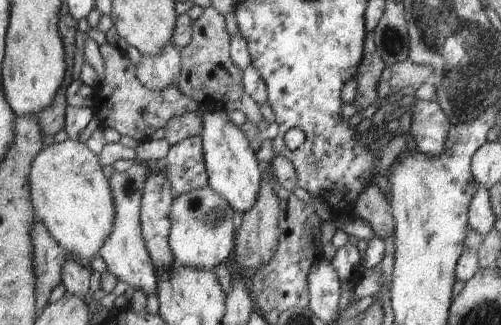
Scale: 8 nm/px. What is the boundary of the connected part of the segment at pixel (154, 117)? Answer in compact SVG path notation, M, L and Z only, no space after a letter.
M106 42L99 46L99 51L104 61L105 71L103 79L99 82L98 92L100 92L100 100L98 100L98 105L94 109L94 113L98 116L99 126L102 129L112 128L112 130L116 130L122 137L130 136L130 138L134 138L134 140L143 143L152 140L152 134L158 128L164 128L173 116L180 116L184 113L196 113L200 108L199 104L188 95L185 95L176 84L168 85L159 91L153 91L145 87L138 80L137 74L135 73L136 64L116 44L113 45Z

